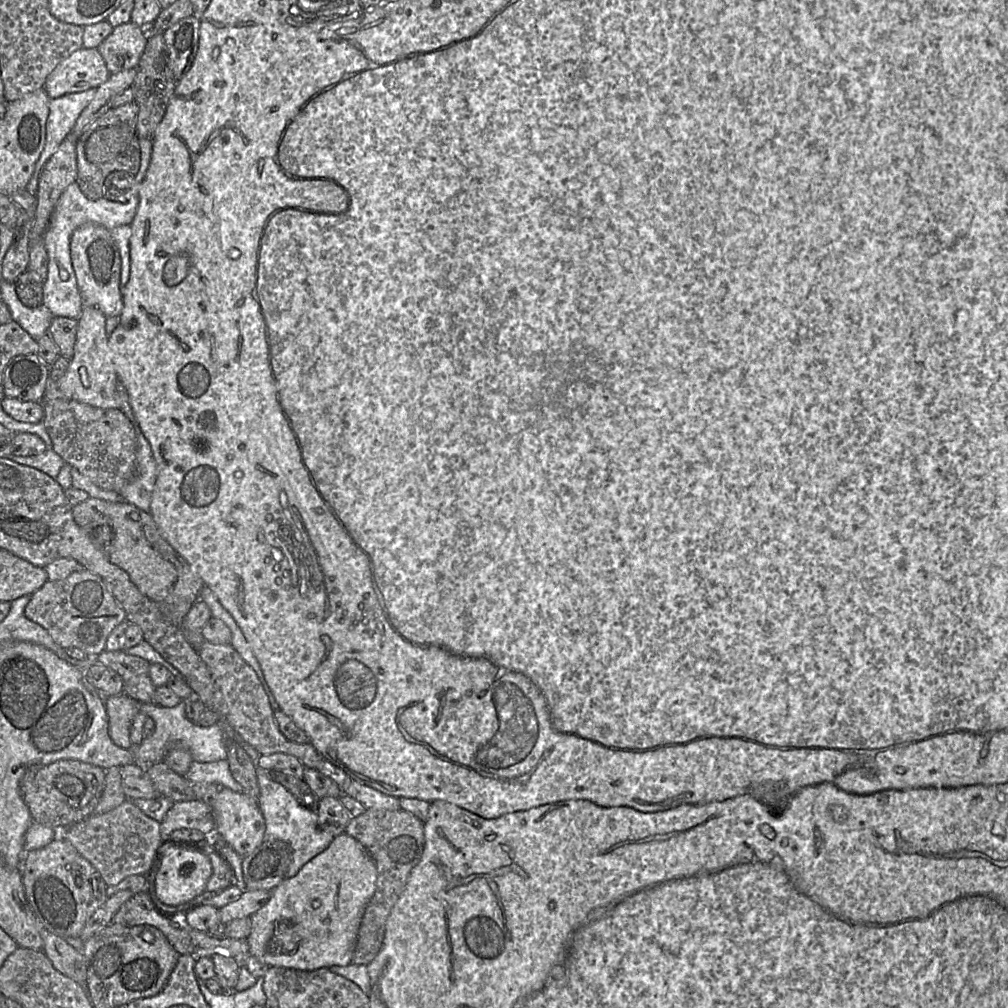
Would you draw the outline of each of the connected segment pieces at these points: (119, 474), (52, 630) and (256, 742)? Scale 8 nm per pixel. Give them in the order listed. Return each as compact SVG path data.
M48 374L48 384L42 400L45 411L42 423L51 439L52 449L63 458L65 464L77 469L94 484L104 490L118 493L137 474L137 438L131 422L120 409L97 408L61 397L55 381L49 379Z
M79 568L68 577L46 581L35 591L24 610L25 616L48 631L62 648L79 648L87 657L97 657L105 650L113 629L126 620L124 609L114 598L102 578Z
M206 640L198 650L198 654L207 665L212 676L215 686L212 711L216 712L219 715L219 718L225 717L226 721L243 738L243 740L255 748L261 755L274 753L290 754L297 757L305 767L319 769L319 766L324 760L322 755L318 753L311 743L295 743L288 740L282 734L275 720L274 711L270 705L268 696L256 672L244 661L231 644L212 644Z

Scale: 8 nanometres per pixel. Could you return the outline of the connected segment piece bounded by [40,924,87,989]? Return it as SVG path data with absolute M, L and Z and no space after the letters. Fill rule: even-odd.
M42 924L40 935L43 939L43 952L53 967L73 979L85 989L87 969L82 952L70 945L64 938L48 931Z

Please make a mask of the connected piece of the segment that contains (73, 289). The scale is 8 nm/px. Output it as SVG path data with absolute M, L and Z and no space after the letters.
M139 139L139 143L141 151L140 168L135 175L135 186L125 202L112 201L104 197L98 200L90 200L83 194L76 181L67 186L60 196L44 234L44 245L48 254L48 274L43 283L42 305L46 306L54 317L78 320L83 309L70 254L70 240L73 232L87 223L99 224L111 230L117 226L131 225L134 219L139 203L140 186L151 161L153 140Z

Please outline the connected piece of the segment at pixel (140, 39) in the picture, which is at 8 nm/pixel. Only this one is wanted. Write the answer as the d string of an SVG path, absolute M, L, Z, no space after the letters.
M129 22L114 28L97 48L111 74L137 69L149 34L145 28Z

